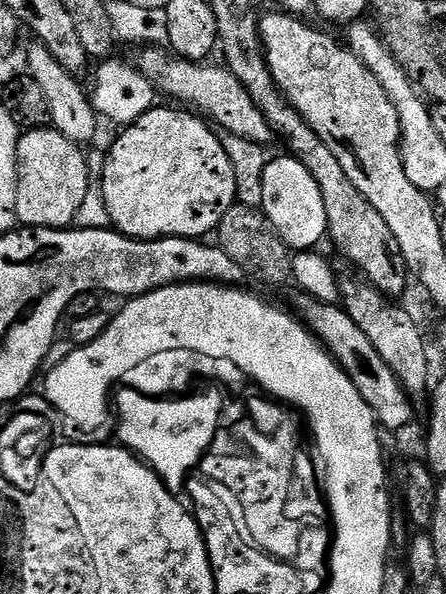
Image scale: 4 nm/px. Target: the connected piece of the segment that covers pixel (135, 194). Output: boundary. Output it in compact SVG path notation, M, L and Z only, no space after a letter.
M156 105L151 110L145 112L136 123L130 124L119 135L119 140L112 145L111 151L106 152L105 173L103 174L103 196L105 197L105 209L109 209L111 227L119 231L122 235L127 235L131 239L198 239L202 240L207 234L214 232L218 228L220 221L229 213L229 209L236 206L237 184L234 180L233 162L229 161L229 156L222 148L222 141L218 134L210 131L212 128L198 114L187 109L174 111L171 107Z

